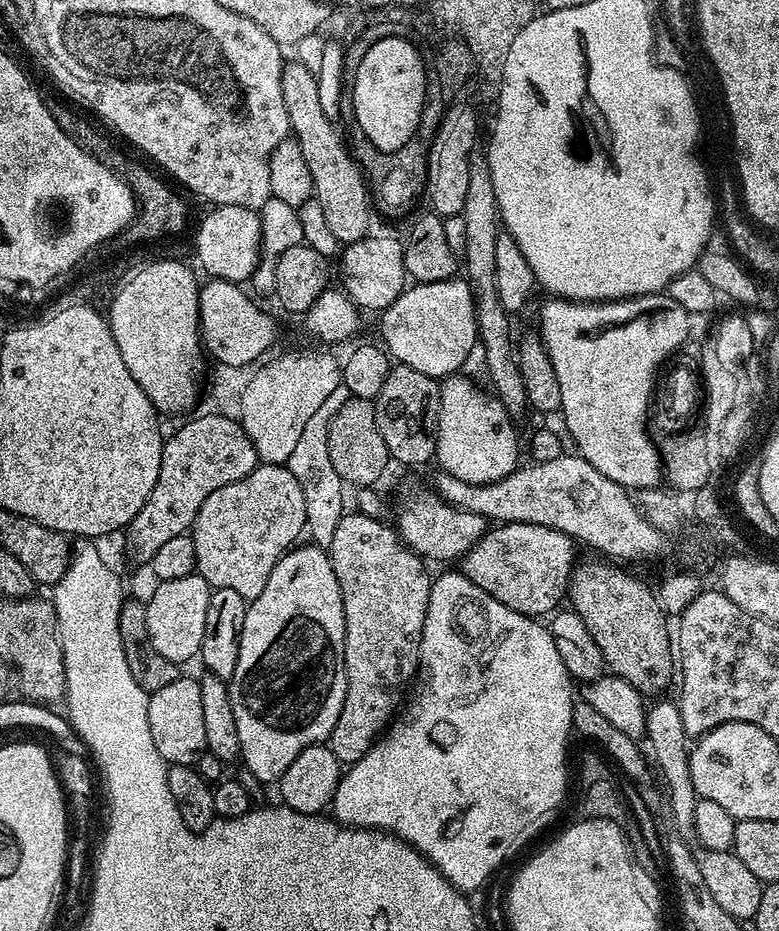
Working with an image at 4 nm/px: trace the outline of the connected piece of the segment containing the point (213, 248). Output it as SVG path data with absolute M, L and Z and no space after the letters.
M217 205L202 220L196 232L196 256L211 279L237 284L251 279L260 261L261 222L259 213L248 207Z

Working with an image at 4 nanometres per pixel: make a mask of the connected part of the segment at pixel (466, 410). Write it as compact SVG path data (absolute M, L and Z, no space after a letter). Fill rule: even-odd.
M464 374L450 375L440 384L440 417L438 418L438 426L436 427L436 454L434 457L435 463L440 463L447 475L458 478L462 482L467 484L493 484L498 482L502 478L506 478L510 473L517 471L518 463L516 459L520 456L520 444L516 441L516 428L514 425L513 417L509 416L508 411L505 410L500 404L499 399L491 398L488 400L488 396L482 389L476 388L476 384L472 380L467 380Z

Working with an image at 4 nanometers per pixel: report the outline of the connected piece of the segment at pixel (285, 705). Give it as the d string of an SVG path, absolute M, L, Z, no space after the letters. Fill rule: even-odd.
M305 543L305 548L301 546L293 547L291 550L284 553L280 560L274 566L274 570L270 574L270 578L266 582L266 590L262 590L262 594L258 594L258 598L254 598L244 609L244 621L242 622L242 634L240 635L240 645L238 646L238 666L234 670L232 679L227 681L228 693L230 694L230 706L234 710L234 726L238 734L238 742L240 743L240 760L242 764L248 767L248 772L256 780L261 780L264 784L275 785L282 774L286 774L290 762L294 762L294 758L298 758L298 754L302 754L302 750L306 750L306 746L314 746L315 744L325 743L331 737L334 726L338 722L338 714L342 714L342 702L346 698L346 682L348 675L346 674L346 666L344 665L344 607L342 606L342 590L338 586L338 578L334 578L334 570L332 569L332 558L327 551L317 548L315 544Z

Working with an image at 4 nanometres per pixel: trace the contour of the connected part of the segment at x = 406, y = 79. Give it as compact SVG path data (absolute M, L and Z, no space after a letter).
M388 36L375 41L366 53L368 58L358 63L357 72L350 80L350 100L357 106L354 119L358 125L364 125L365 131L372 136L376 144L380 144L380 147L395 148L397 144L403 144L408 133L412 132L413 125L416 124L417 112L420 112L421 92L423 92L420 61L412 48L401 43L397 36Z

